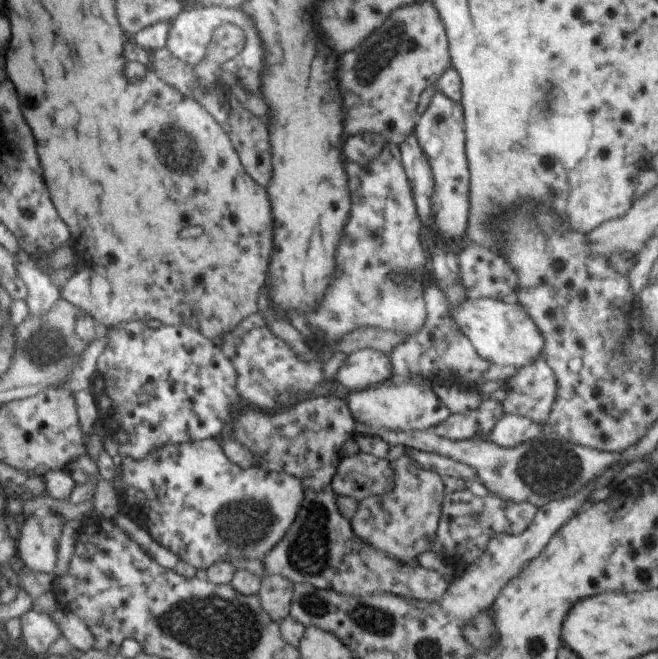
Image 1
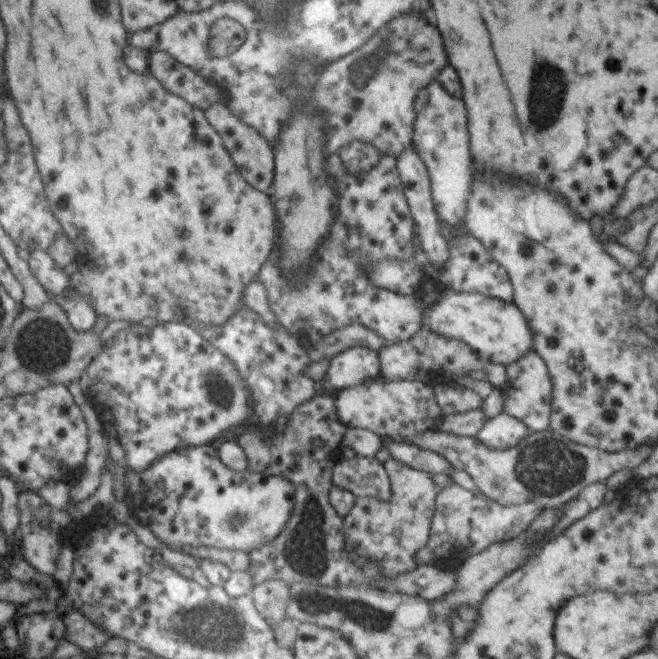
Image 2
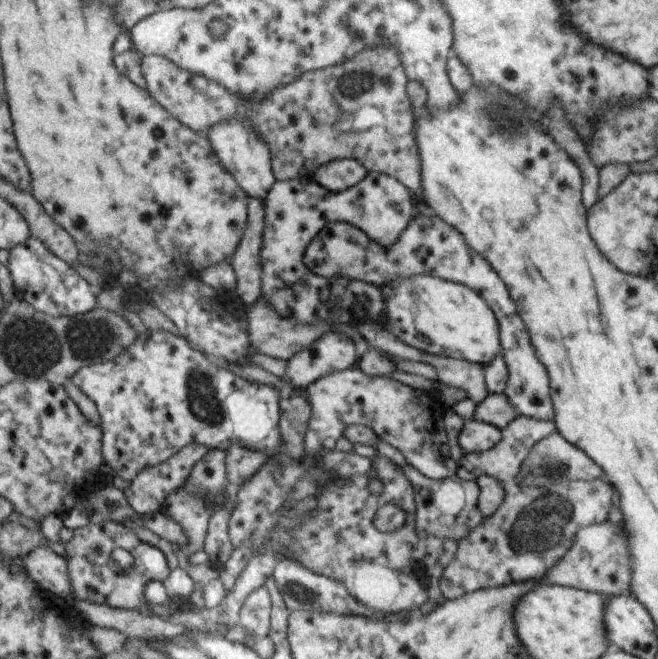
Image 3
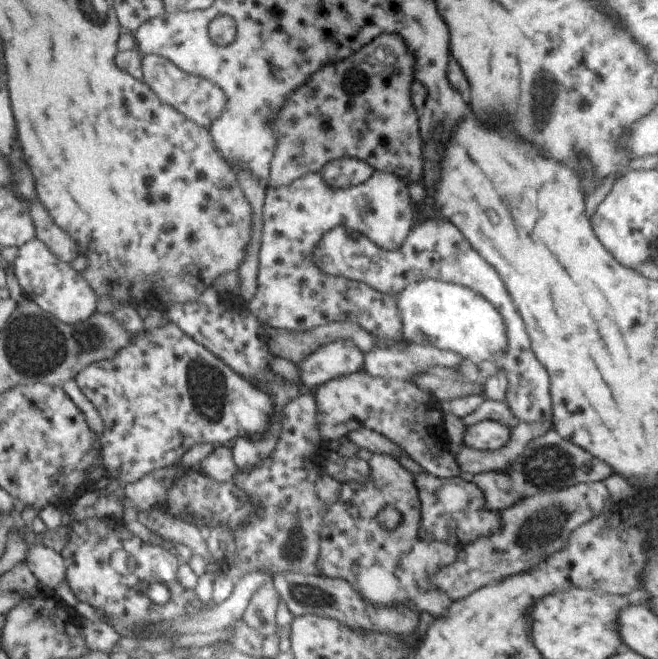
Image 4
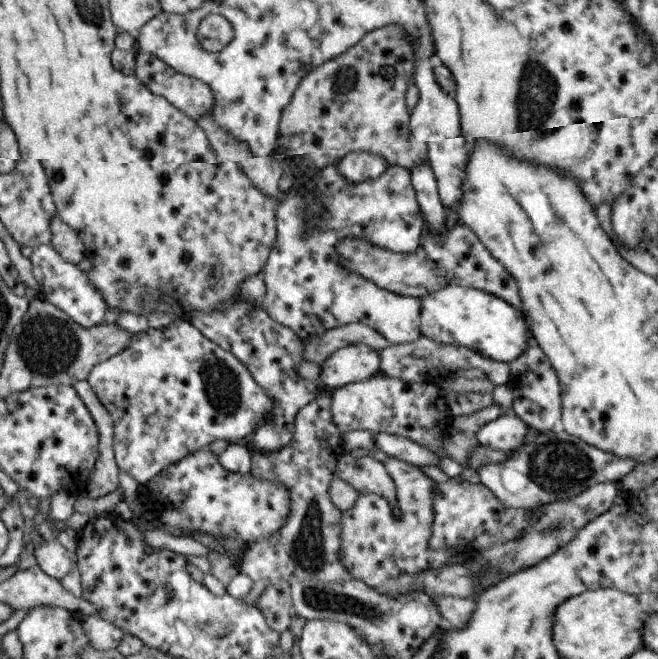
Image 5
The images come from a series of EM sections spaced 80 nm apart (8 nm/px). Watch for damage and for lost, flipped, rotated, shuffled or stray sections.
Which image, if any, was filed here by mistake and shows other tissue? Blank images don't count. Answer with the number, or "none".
none

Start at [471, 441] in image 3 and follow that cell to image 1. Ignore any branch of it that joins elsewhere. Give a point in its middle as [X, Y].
[511, 430]

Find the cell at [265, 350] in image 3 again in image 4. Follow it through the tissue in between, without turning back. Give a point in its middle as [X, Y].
[295, 347]

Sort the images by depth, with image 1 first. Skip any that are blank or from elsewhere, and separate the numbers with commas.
1, 2, 5, 4, 3

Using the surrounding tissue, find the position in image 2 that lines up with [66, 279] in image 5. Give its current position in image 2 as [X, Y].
[57, 279]

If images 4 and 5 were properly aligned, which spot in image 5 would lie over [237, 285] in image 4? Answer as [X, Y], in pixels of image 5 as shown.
[246, 285]

